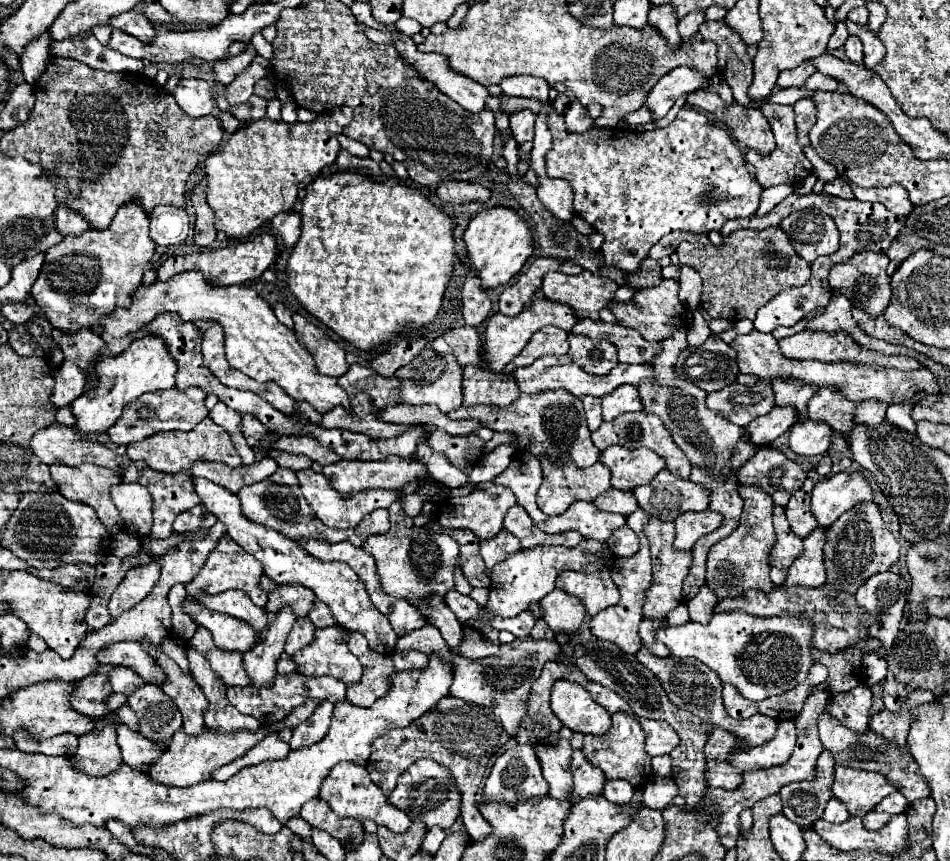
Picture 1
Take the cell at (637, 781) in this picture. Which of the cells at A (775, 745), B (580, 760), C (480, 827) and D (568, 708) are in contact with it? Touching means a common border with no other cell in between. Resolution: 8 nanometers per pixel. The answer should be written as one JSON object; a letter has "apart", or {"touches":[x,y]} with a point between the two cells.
{"A":"apart","B":{"touches":[593,764]},"C":"apart","D":{"touches":[605,732]}}

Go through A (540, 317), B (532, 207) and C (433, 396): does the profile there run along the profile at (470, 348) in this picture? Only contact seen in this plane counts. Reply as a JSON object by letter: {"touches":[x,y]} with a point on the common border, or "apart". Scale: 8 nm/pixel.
{"A":{"touches":[480,349]},"B":"apart","C":{"touches":[446,352]}}

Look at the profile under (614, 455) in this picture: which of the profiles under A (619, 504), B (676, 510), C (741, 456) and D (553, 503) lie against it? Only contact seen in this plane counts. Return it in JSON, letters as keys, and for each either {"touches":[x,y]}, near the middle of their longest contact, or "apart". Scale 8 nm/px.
{"A":{"touches":[622,489]},"B":{"touches":[650,481]},"C":"apart","D":{"touches":[608,470]}}

